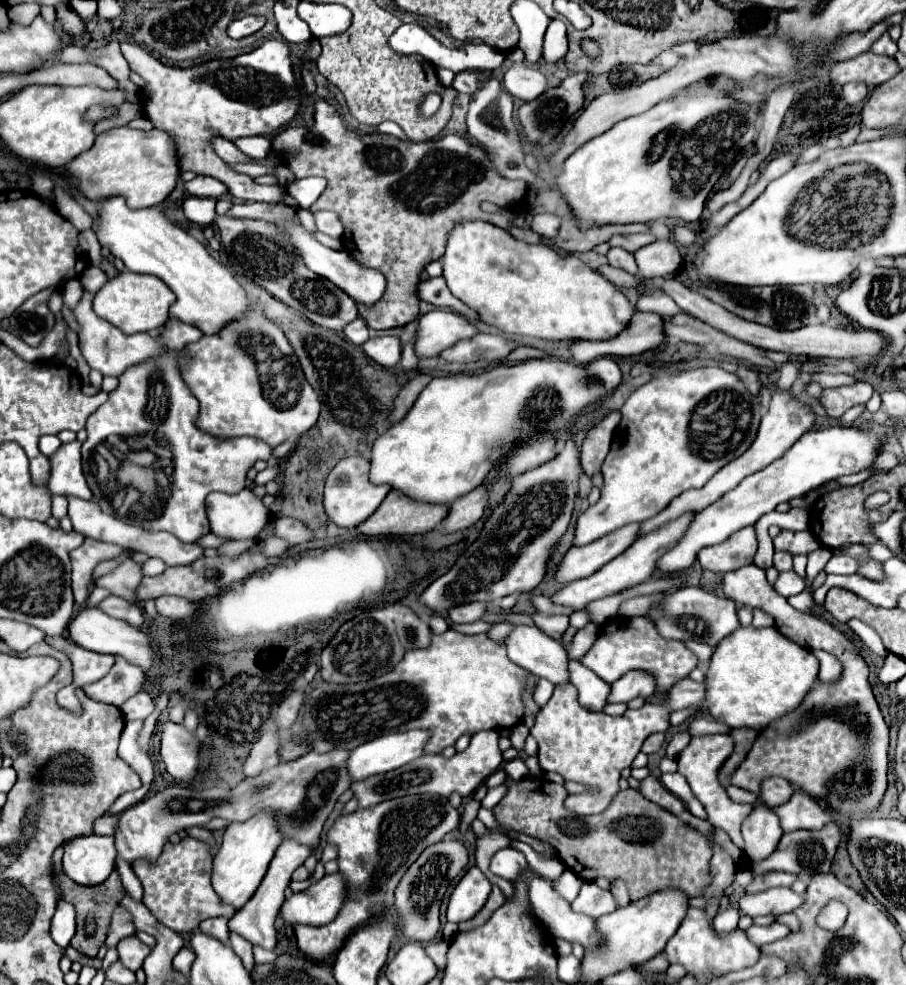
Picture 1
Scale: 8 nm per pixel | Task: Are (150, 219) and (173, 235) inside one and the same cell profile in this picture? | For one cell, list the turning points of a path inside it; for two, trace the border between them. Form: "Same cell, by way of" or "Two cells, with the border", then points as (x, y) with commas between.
Same cell, by way of (159, 229)

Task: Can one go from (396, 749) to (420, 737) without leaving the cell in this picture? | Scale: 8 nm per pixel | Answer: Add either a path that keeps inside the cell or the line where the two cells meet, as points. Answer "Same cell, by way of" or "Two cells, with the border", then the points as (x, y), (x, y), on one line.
Same cell, by way of (408, 744)

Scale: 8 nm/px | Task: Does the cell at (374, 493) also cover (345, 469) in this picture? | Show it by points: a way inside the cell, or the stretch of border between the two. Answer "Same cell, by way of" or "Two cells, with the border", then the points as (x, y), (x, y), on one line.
Same cell, by way of (358, 482)

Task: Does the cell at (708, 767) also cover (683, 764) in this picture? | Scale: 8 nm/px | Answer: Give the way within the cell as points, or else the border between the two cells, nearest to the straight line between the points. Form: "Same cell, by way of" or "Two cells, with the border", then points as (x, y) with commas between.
Same cell, by way of (697, 769)

